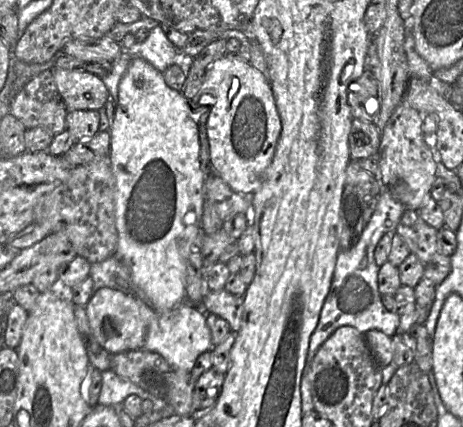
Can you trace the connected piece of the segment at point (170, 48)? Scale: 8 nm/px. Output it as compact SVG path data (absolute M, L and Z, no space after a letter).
M160 25L150 29L142 42L136 42L132 49L126 49L124 52L132 57L142 57L161 73L171 64L180 61L179 51L167 38Z

